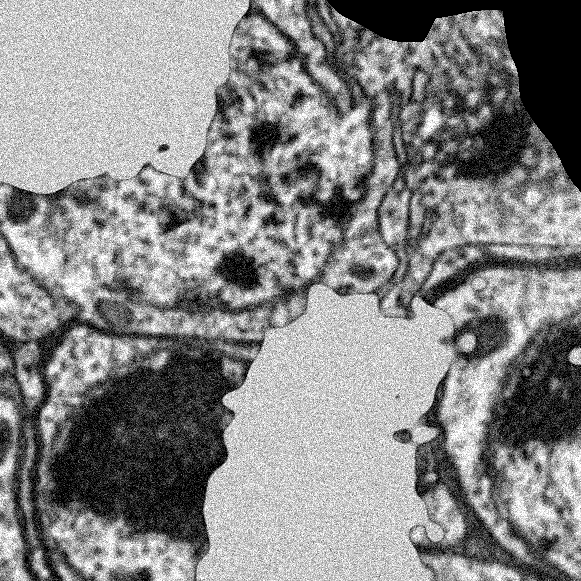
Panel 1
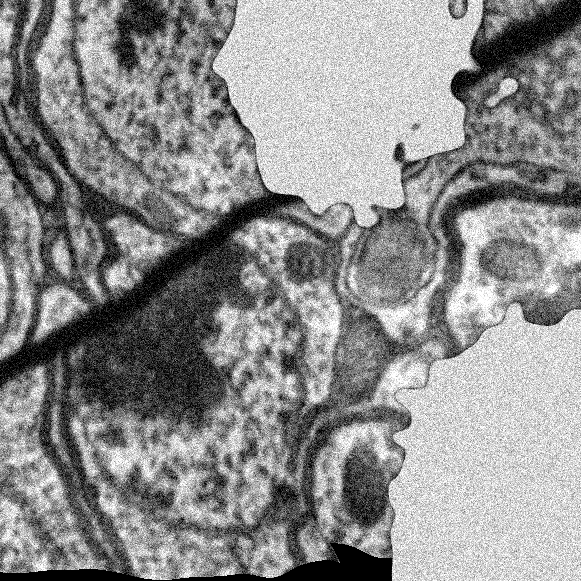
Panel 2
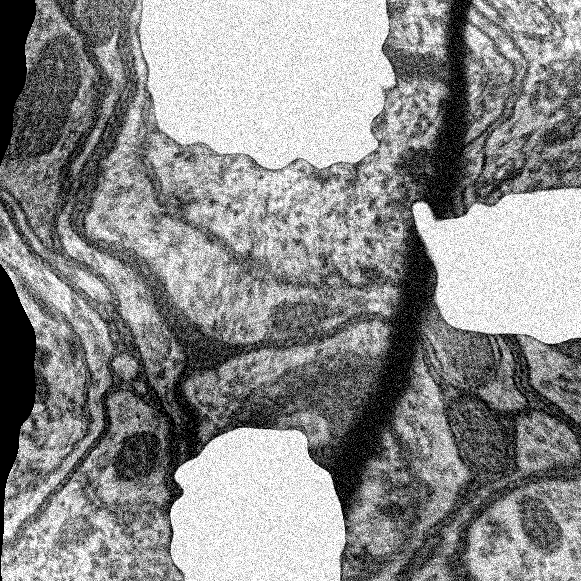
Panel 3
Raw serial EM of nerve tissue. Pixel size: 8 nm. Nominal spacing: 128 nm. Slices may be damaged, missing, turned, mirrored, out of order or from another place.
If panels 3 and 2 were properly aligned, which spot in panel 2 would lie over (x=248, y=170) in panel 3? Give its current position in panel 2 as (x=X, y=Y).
(x=147, y=93)

